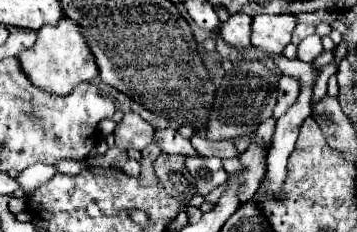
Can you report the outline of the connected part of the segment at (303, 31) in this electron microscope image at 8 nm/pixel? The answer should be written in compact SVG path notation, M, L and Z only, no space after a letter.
M299 21L297 27L295 27L295 31L293 31L293 39L291 39L291 43L299 45L301 39L305 39L305 37L309 37L309 35L313 35L313 33L315 33L315 27L313 27L313 25L307 25L307 23Z

